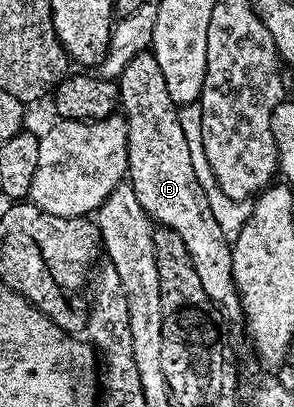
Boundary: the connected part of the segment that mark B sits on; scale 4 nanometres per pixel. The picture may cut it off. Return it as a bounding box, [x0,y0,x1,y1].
[117,50,243,325]

